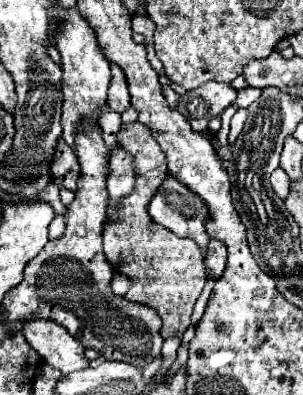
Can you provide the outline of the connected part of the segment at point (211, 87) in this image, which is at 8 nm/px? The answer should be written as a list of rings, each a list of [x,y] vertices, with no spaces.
[[[208,82],[180,98],[178,110],[194,132],[204,132],[212,118],[220,116],[236,100],[236,90],[228,82]]]

